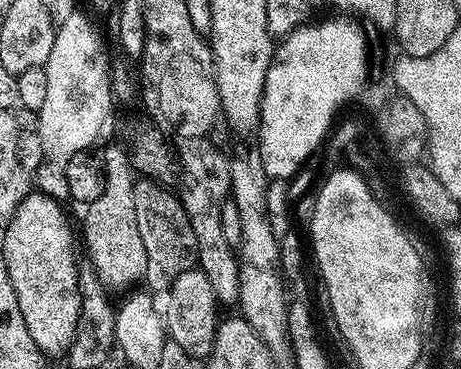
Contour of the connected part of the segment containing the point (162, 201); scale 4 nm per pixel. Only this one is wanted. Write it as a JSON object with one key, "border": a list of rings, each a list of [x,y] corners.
{"border":[[[142,177],[135,182],[134,192],[136,225],[144,241],[144,253],[148,253],[144,283],[151,292],[166,293],[182,273],[195,270],[198,262],[196,233],[192,233],[192,225],[188,225],[188,213],[184,213],[181,198],[171,188],[161,187],[151,179]]]}

